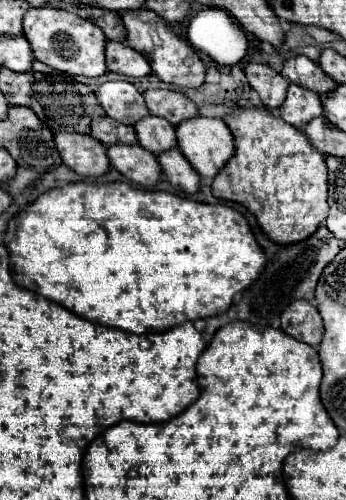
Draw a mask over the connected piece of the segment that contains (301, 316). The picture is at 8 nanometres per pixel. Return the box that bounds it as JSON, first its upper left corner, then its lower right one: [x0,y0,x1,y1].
[280,299,324,345]

